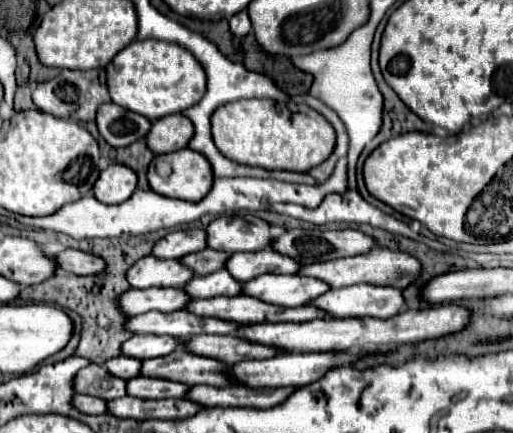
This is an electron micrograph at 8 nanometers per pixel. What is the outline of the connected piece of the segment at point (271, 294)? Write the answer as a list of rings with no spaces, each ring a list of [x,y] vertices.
[[[264,274],[244,282],[246,296],[276,306],[304,306],[306,302],[324,294],[326,290],[330,290],[328,284],[314,278],[302,278],[302,276]]]

